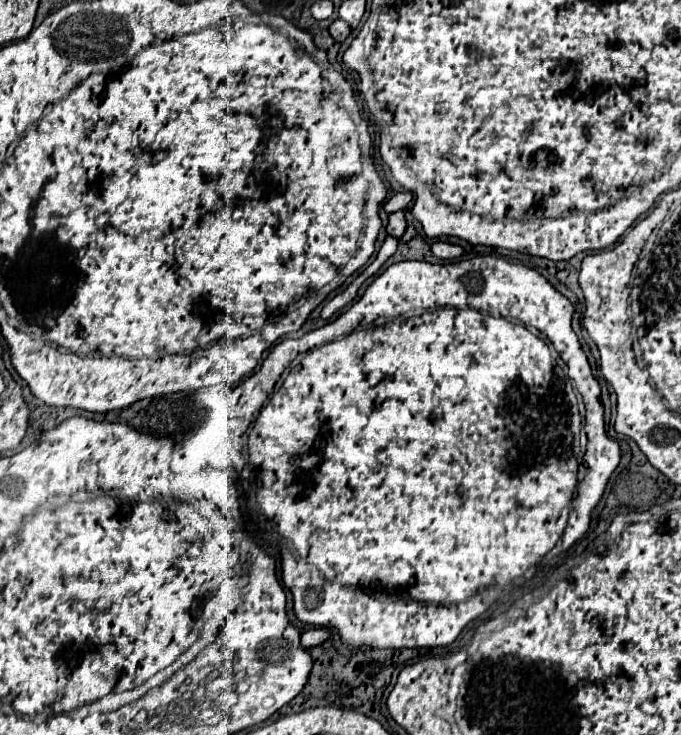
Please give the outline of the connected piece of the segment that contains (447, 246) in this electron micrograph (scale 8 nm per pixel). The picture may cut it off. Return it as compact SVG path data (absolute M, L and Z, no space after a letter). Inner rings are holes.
M443 241L433 243L431 251L439 259L457 259L457 257L463 255L463 249L459 245L451 245L451 243L443 243Z

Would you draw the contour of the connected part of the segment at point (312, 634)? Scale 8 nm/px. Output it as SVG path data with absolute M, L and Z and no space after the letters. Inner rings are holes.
M309 629L309 631L305 631L303 635L301 635L301 643L303 643L303 647L315 647L315 645L321 645L323 641L327 641L329 639L329 629Z

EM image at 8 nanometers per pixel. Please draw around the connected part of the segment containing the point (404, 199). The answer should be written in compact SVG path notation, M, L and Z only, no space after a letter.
M409 191L395 193L395 195L385 203L385 211L387 211L387 213L395 213L395 211L401 211L401 209L407 209L407 205L411 203L411 199L413 199L413 193L409 193Z

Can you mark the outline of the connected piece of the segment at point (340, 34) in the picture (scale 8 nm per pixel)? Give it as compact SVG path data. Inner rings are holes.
M335 19L333 23L331 23L331 27L329 27L329 33L331 33L331 37L335 39L335 41L345 41L347 39L347 35L351 33L351 27L343 21L343 19Z

